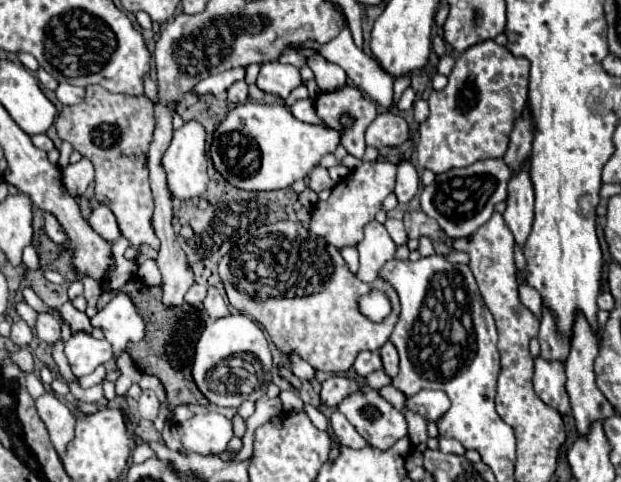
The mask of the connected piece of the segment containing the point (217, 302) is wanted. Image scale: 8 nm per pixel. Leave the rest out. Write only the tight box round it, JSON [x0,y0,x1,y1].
[204,288,230,320]

